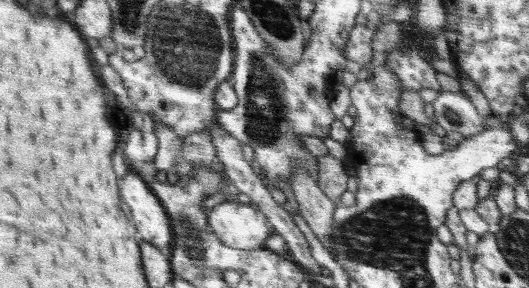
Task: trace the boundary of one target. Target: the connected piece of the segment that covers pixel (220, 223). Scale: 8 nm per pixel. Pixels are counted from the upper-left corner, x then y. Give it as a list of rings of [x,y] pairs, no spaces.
[[[224,201],[210,211],[210,226],[223,244],[239,250],[265,248],[275,228],[261,209],[239,201]]]

